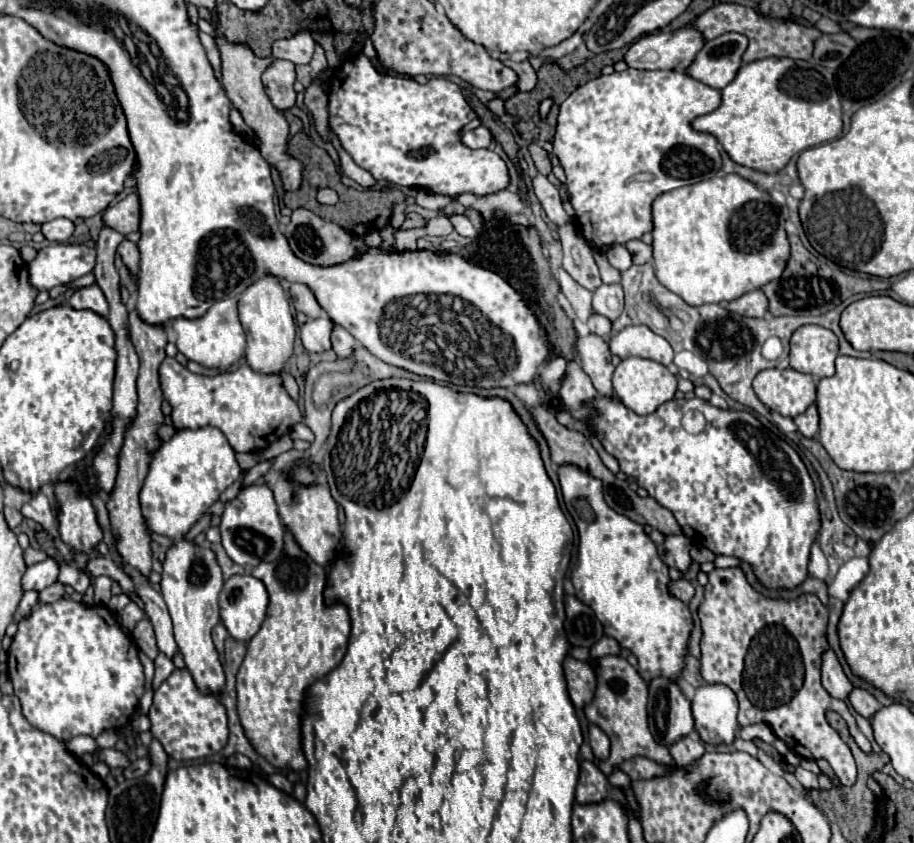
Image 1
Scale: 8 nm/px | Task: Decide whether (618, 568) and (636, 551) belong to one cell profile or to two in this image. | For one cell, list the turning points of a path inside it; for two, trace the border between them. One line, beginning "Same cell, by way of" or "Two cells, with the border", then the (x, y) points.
Same cell, by way of (631, 561)

